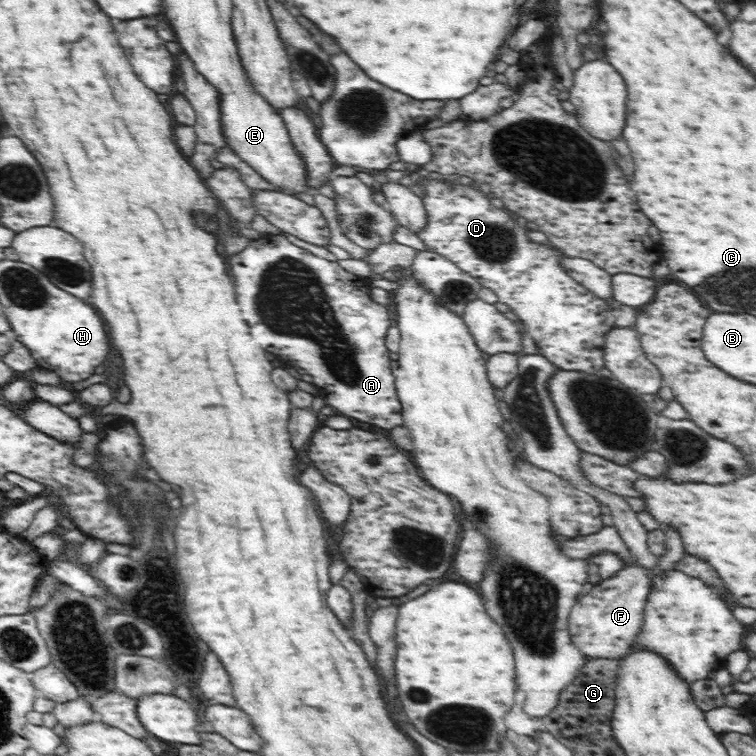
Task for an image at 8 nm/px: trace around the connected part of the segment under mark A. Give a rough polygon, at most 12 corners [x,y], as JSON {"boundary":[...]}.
{"boundary":[[282,235],[228,258],[264,350],[326,404],[404,424],[364,278]]}

